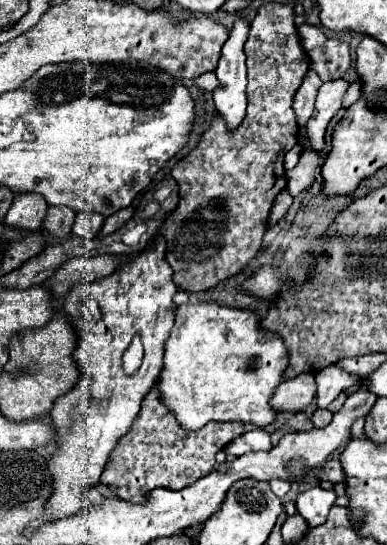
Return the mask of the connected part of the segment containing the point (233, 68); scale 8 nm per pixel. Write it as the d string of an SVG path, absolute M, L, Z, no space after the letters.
M244 18L234 22L228 42L222 48L222 56L218 62L218 80L220 86L214 90L214 102L218 114L230 126L228 130L236 130L236 126L244 120L246 114L246 56L244 42L248 38L250 24Z

